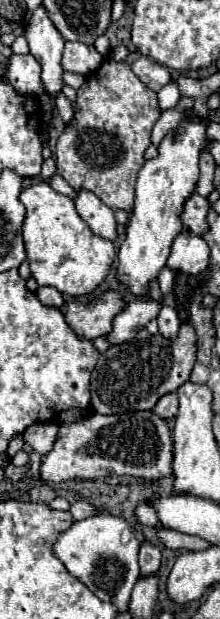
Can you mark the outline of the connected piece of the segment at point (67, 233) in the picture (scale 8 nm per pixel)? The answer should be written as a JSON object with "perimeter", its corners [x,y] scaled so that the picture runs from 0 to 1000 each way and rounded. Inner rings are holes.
{"perimeter":[[[214,292],[105,305],[86,325],[123,338],[105,360],[105,389],[159,454],[186,464],[250,464],[259,470],[305,477],[414,473],[495,441],[495,431],[523,418],[514,393],[432,380],[341,341],[332,321],[241,309]]]}

